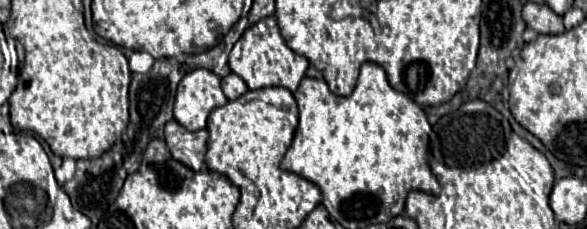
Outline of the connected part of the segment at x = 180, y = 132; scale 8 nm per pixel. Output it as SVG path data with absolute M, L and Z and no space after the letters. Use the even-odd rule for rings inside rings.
M176 120L168 122L164 128L164 140L166 146L172 154L174 160L182 162L184 166L188 166L190 170L204 170L204 154L206 154L206 140L208 140L208 132L206 130L198 130L198 132L190 132L184 126L180 126Z

